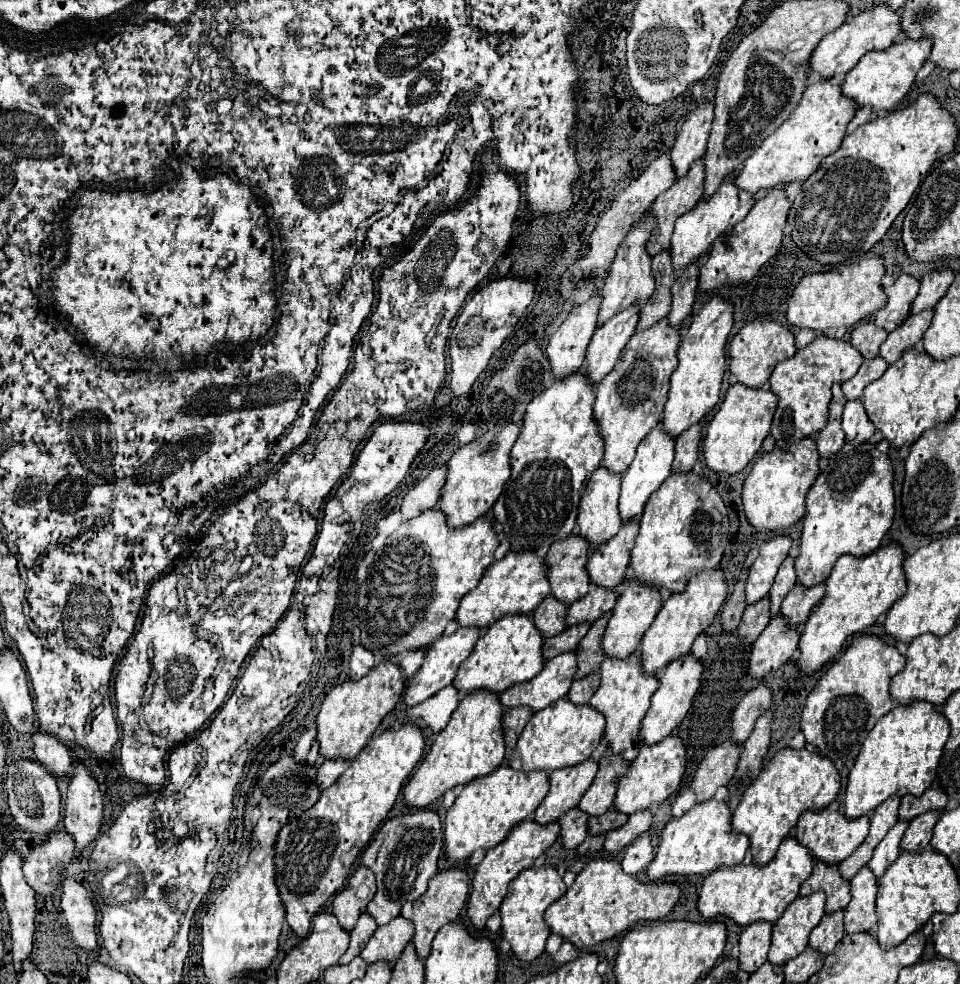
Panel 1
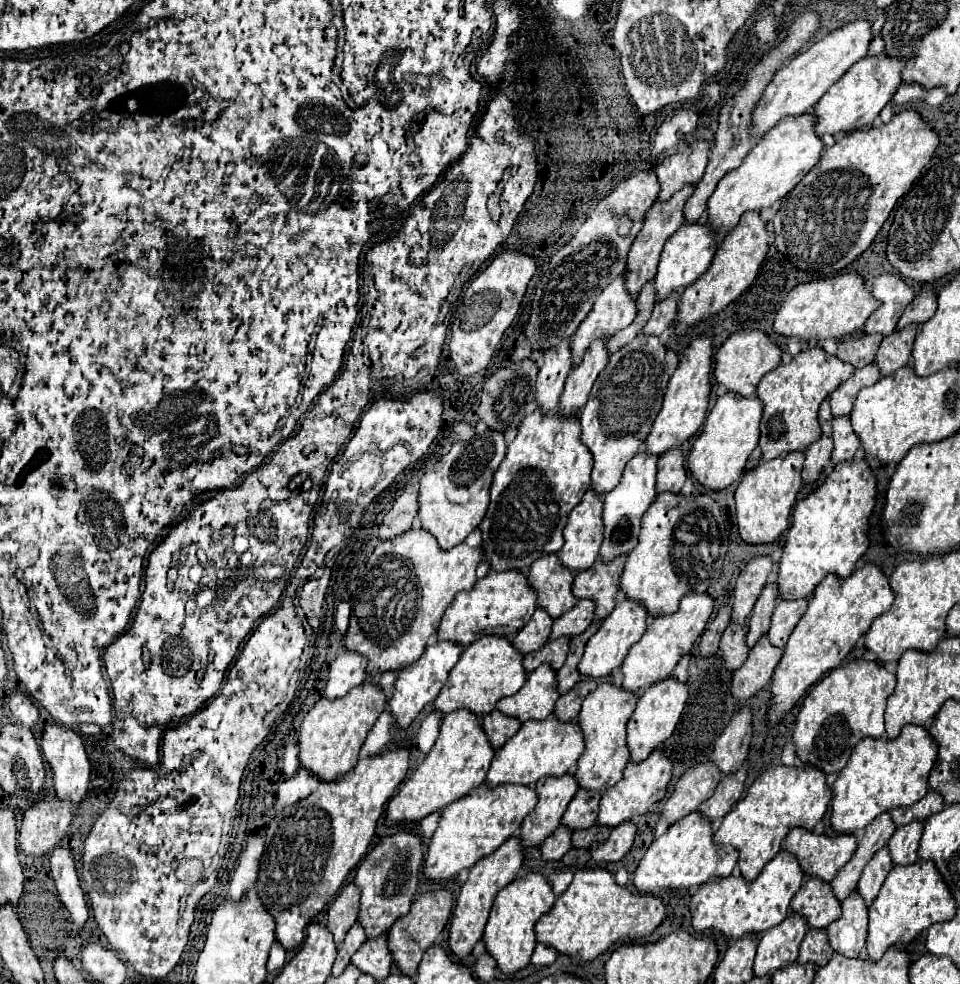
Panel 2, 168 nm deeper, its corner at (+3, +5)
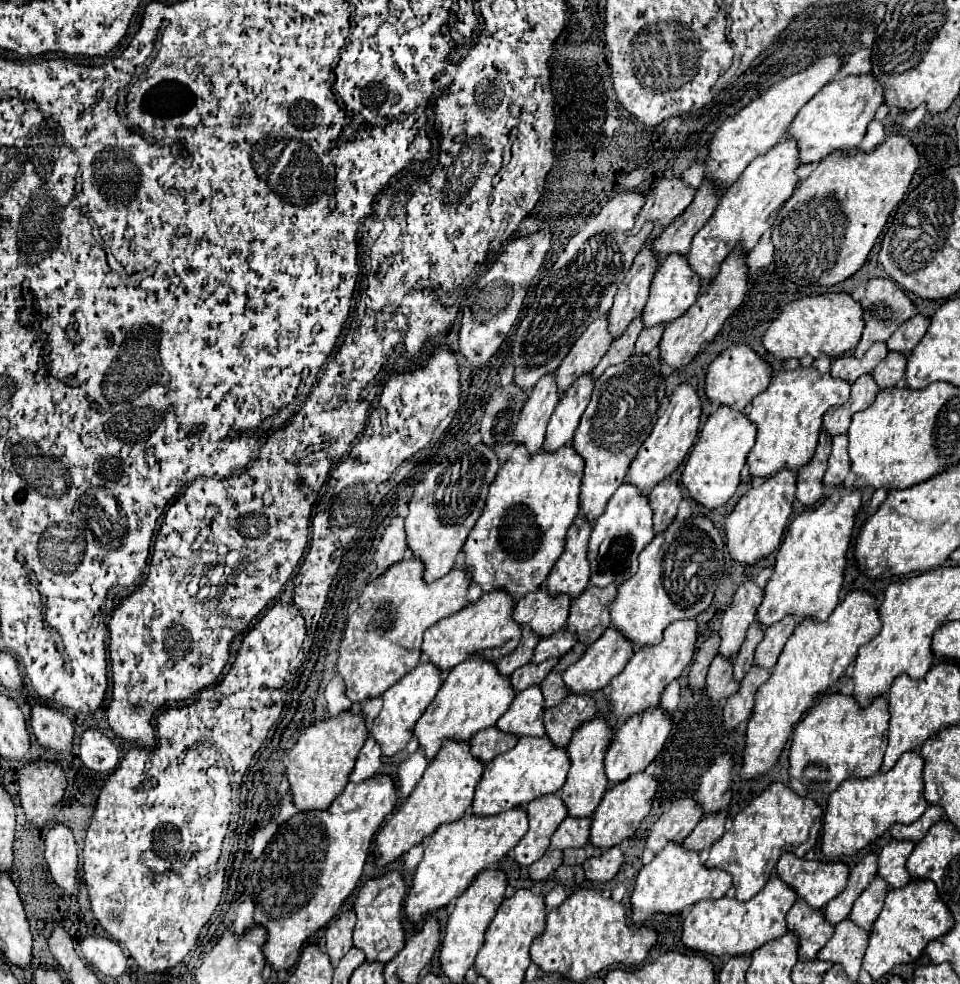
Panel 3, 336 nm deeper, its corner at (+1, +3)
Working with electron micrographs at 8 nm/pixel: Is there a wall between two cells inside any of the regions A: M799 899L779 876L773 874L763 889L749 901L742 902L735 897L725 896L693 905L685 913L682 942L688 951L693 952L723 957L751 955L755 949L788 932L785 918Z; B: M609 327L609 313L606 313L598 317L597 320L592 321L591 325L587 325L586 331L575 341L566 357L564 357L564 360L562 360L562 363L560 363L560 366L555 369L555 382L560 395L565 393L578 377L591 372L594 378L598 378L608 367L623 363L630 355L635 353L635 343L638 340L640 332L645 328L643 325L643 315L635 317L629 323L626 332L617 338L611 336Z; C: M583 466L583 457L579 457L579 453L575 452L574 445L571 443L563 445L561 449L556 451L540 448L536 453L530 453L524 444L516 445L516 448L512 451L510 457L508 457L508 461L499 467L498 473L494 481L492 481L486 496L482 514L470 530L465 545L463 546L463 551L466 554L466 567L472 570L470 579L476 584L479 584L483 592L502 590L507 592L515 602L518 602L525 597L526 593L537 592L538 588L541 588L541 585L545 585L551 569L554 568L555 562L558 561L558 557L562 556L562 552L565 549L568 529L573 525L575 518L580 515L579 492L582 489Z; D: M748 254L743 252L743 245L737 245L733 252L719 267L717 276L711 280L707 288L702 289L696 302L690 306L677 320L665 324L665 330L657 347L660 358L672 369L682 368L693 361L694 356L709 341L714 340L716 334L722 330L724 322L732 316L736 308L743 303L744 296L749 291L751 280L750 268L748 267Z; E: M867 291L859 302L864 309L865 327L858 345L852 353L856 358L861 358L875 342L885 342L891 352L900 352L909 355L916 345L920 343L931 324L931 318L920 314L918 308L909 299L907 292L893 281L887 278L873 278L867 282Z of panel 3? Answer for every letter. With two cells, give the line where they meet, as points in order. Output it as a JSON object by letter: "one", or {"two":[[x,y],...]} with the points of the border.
{"A":"one","B":{"two":[[614,337],[602,355],[591,372]]},"C":"one","D":"one","E":{"two":[[918,311],[901,325],[884,341]]}}

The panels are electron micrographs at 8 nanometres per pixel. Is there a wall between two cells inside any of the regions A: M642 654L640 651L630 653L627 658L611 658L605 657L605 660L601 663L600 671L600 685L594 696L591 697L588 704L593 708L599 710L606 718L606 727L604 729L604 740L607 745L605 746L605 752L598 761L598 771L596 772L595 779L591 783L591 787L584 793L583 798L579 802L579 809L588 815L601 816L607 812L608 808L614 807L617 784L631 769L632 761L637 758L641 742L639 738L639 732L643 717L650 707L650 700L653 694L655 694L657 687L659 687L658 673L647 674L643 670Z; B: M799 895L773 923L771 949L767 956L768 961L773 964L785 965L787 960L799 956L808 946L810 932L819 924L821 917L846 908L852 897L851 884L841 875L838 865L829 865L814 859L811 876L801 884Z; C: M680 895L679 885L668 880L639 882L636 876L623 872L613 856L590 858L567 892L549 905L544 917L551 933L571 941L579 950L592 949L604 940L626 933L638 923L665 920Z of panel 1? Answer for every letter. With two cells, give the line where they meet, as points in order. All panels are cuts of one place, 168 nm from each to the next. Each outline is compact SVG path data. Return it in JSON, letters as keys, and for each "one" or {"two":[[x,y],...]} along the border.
{"A":{"two":[[608,744],[613,752],[631,761]]},"B":{"two":[[800,896],[820,890],[826,896],[825,913]]},"C":"one"}

